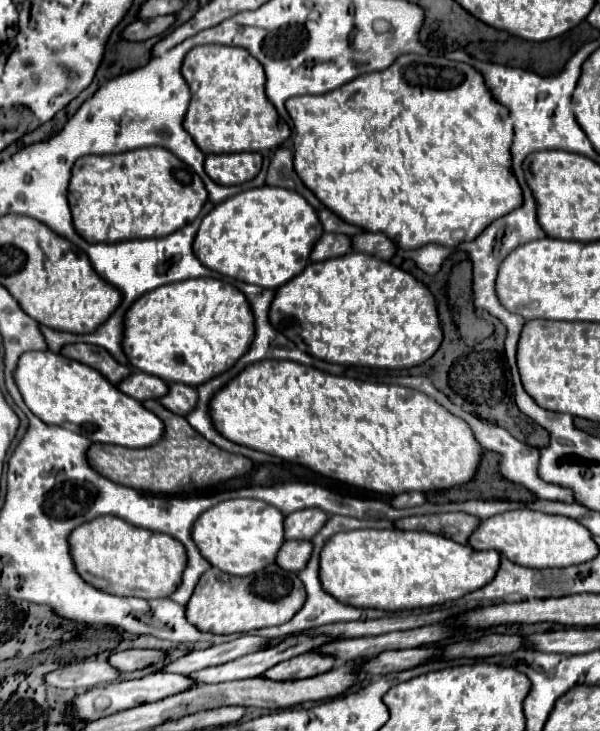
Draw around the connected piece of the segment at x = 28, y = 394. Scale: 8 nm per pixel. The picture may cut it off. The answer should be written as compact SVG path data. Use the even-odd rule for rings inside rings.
M51 350L25 352L15 370L15 382L29 410L45 424L57 424L79 432L91 442L119 444L125 448L145 448L161 440L165 426L159 416L147 410L139 400L119 392L109 380L103 380L95 368L65 358Z

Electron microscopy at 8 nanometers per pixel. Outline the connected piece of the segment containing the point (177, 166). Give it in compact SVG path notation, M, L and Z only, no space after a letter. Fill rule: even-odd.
M161 146L137 148L109 156L83 156L75 162L71 170L69 206L73 214L73 224L75 230L87 242L113 244L135 238L163 238L193 222L199 216L205 202L207 202L207 190L201 178Z

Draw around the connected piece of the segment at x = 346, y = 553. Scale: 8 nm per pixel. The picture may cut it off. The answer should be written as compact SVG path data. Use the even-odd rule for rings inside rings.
M351 530L331 536L321 552L319 578L323 588L343 604L379 610L429 608L457 600L495 578L501 554L473 550L445 536L409 530Z

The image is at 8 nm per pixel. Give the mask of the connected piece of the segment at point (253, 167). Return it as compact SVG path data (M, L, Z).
M237 152L237 154L209 154L205 158L205 172L217 184L243 184L253 180L263 164L259 152Z

